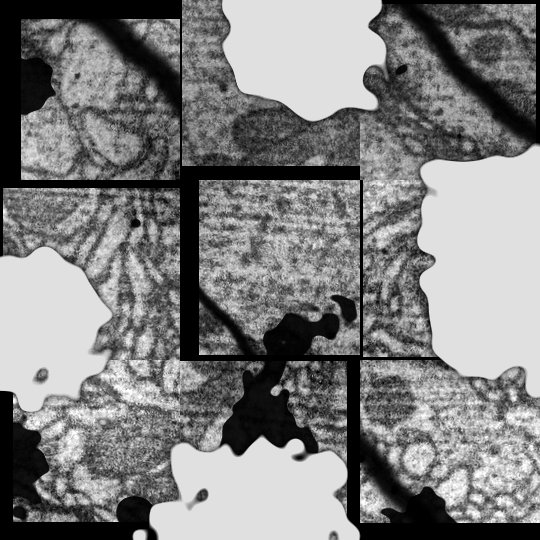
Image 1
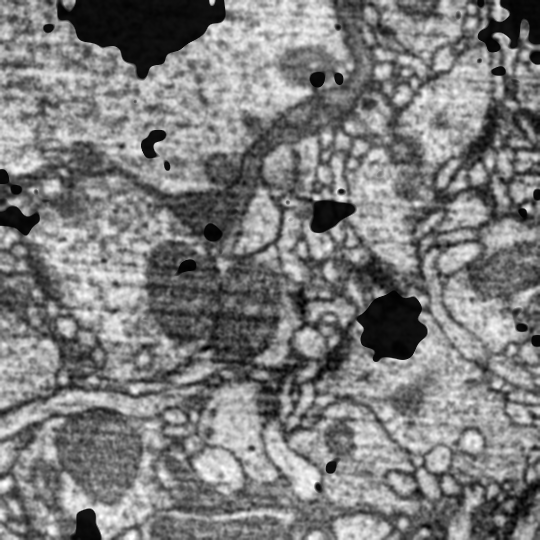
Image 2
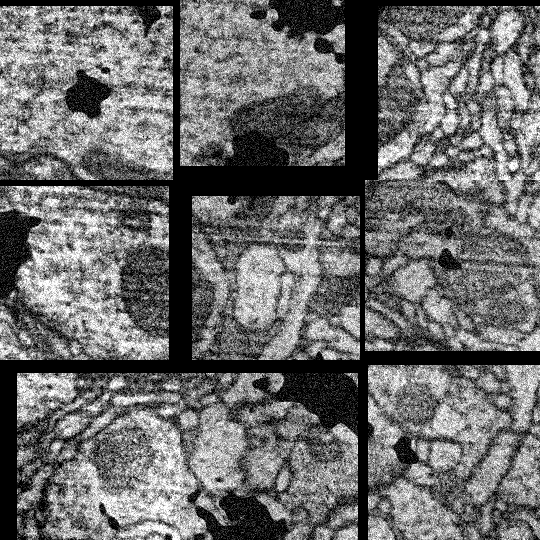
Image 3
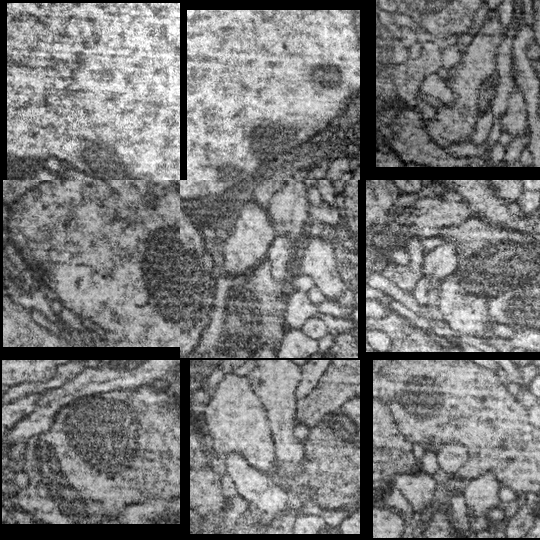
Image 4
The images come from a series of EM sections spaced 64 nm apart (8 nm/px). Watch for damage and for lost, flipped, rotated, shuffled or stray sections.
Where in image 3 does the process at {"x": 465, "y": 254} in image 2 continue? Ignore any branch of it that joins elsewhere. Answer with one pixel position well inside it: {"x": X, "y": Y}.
{"x": 414, "y": 280}

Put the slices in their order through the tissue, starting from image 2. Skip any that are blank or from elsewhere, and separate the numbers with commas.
2, 4, 1, 3

